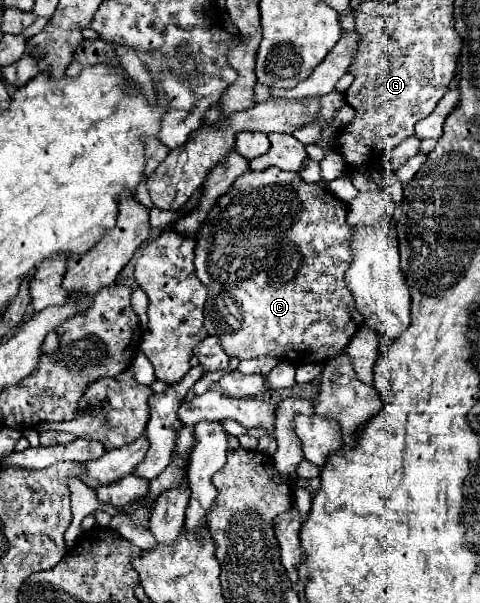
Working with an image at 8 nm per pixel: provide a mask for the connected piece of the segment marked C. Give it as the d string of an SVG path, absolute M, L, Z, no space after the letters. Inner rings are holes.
M266 168L260 172L248 170L246 174L236 178L236 182L230 186L230 190L224 196L218 198L216 206L208 212L206 220L200 226L200 232L196 238L194 268L200 282L208 288L208 300L204 308L204 328L208 330L210 336L220 338L220 346L228 356L236 356L240 360L256 358L256 356L276 356L276 358L284 358L284 362L290 362L294 366L302 366L302 364L324 364L342 354L350 338L362 326L362 316L354 308L354 298L344 282L344 272L348 270L352 262L352 250L350 250L352 226L346 224L346 212L348 212L346 202L336 198L330 190L322 188L320 184L304 182L298 172L284 172L280 168Z

